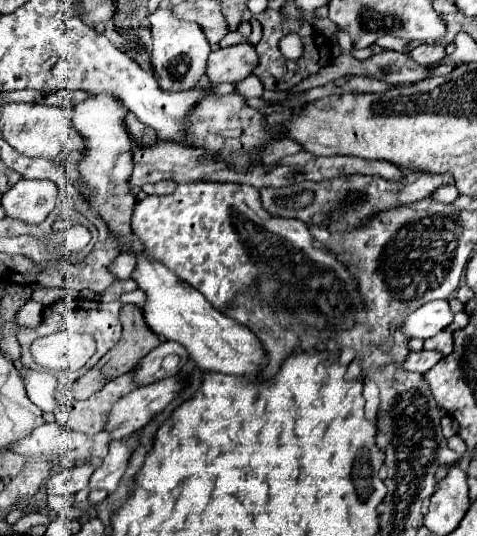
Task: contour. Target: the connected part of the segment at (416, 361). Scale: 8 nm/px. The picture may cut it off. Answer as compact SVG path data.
M411 351L407 361L405 361L405 369L407 371L415 371L415 373L427 373L431 367L435 367L439 361L443 359L443 355L439 351Z

